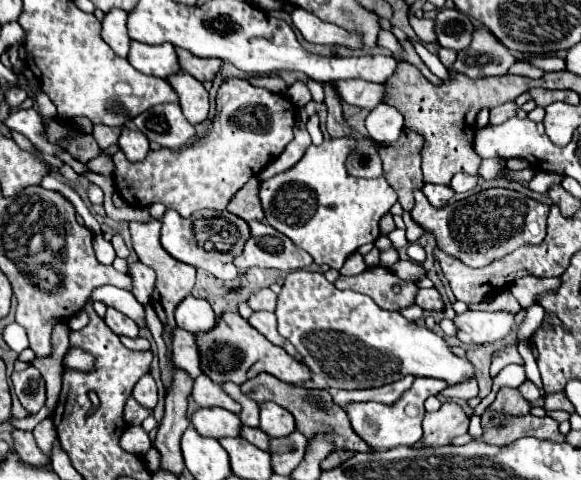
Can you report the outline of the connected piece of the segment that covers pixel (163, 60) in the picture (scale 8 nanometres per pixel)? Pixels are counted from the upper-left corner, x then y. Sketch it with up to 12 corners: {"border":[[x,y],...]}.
{"border":[[131,42],[127,60],[139,72],[169,78],[181,72],[173,44]]}

